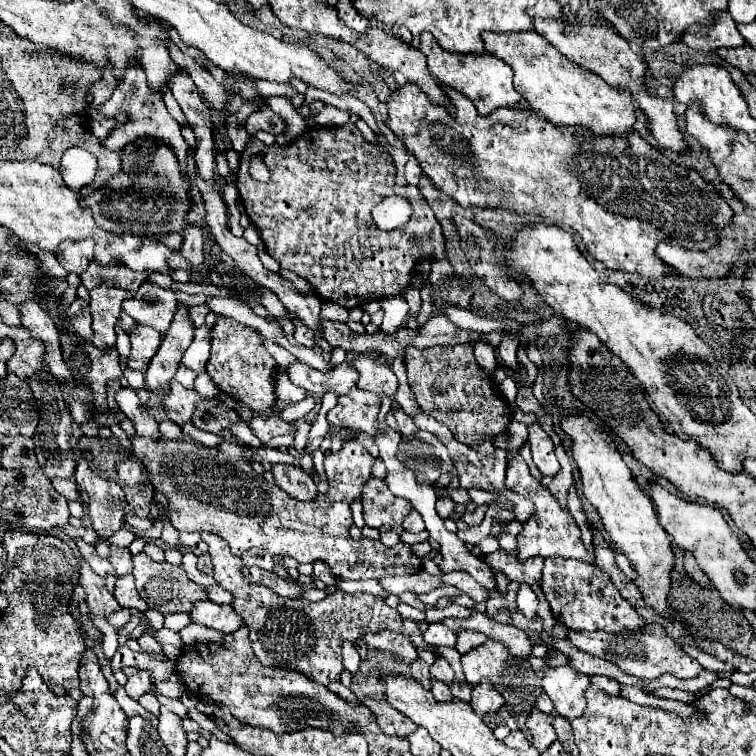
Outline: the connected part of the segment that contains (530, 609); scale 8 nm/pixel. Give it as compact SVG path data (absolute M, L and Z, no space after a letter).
M520 584L520 590L518 590L518 596L516 596L516 608L518 612L522 612L528 620L536 620L538 614L538 600L536 600L536 594L532 592L532 588L528 584Z

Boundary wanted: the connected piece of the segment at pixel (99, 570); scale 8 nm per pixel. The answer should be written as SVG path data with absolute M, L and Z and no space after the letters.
M92 556L92 558L90 558L90 566L92 566L92 570L94 570L96 574L100 574L100 576L116 576L112 564L110 564L108 560L100 558L100 556Z

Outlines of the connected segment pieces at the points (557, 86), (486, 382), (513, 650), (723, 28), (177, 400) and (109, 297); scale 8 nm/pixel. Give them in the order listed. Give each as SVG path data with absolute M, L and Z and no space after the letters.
M482 32L482 42L486 52L512 66L514 88L548 122L556 126L586 126L598 136L628 136L632 132L636 122L632 94L606 84L598 74L574 64L538 32Z
M458 344L422 350L408 346L404 350L404 360L408 370L408 384L422 410L448 426L462 444L484 456L494 454L494 436L506 432L506 426L512 420L512 408L506 404L492 378L478 366L472 354L472 346Z
M472 614L468 620L454 620L454 618L448 618L444 620L444 624L448 624L450 628L454 628L454 632L458 628L470 628L470 630L480 630L484 632L488 638L494 638L498 642L502 642L508 652L512 656L520 656L520 658L526 658L532 650L532 644L526 636L524 630L518 630L514 626L508 626L508 624L498 624L482 614Z
M720 12L714 18L714 24L710 28L688 28L682 36L682 42L694 50L712 52L718 48L738 48L744 46L746 40L738 32L736 24L730 20L728 12Z
M170 384L170 390L164 398L164 410L168 412L168 418L176 424L188 422L192 418L194 406L202 400L202 396L196 390L188 390L182 384Z
M100 286L90 290L90 310L92 310L92 342L98 348L114 346L116 342L116 326L120 316L122 302L130 298L128 290Z

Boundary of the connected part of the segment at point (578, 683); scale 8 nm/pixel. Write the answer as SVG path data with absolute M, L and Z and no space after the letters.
M556 666L548 668L542 678L542 690L554 702L556 714L566 720L574 720L582 716L586 708L584 692L590 686L590 676L576 672L572 666Z

